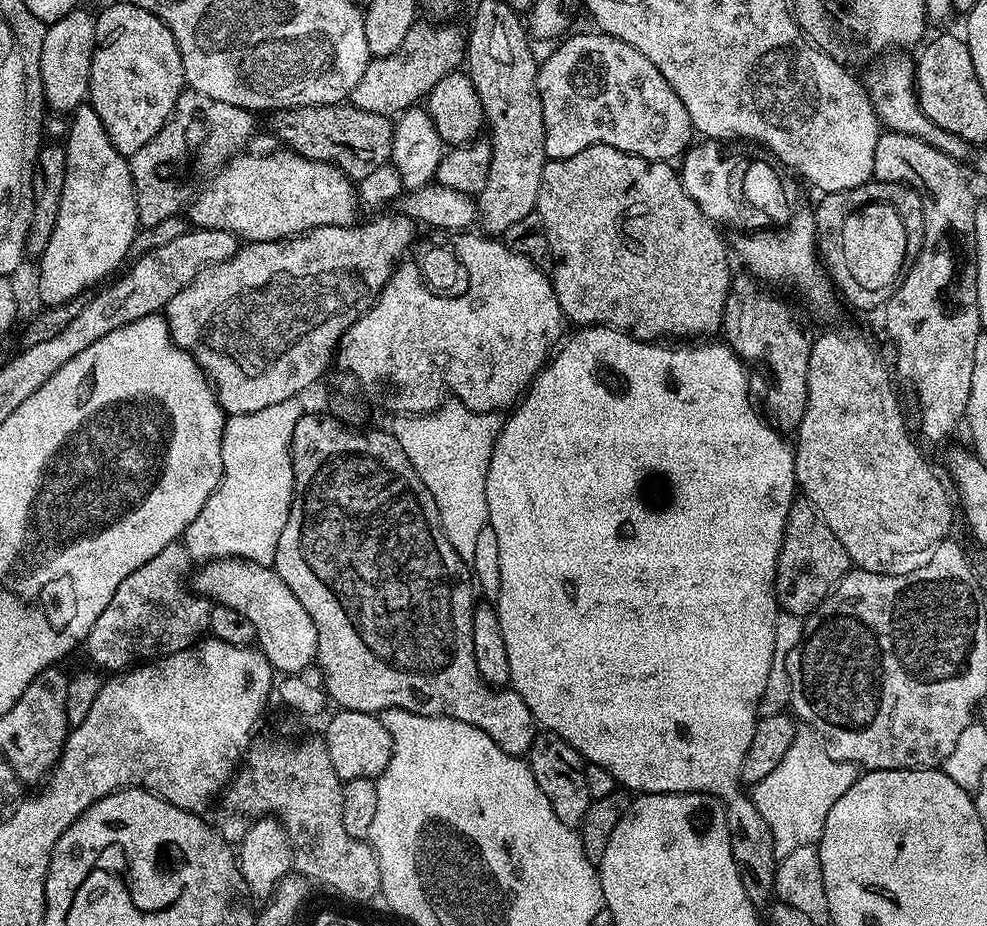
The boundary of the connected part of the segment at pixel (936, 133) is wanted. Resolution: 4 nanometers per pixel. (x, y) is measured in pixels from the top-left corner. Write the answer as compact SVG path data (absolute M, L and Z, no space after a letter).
M908 54L901 60L892 60L889 64L884 64L881 68L876 68L866 79L868 97L872 99L872 105L876 111L876 119L889 132L898 134L910 134L914 138L920 138L930 146L942 150L942 154L953 156L958 161L965 159L964 155L970 152L970 146L962 138L942 130L926 114L922 114L920 103L916 100L916 73L914 71L913 57Z

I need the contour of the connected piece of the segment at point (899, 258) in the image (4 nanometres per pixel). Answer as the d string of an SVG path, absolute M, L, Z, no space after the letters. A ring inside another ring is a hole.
M880 201L864 204L858 211L846 218L846 222L838 229L838 236L840 236L839 251L844 254L844 262L851 274L850 280L854 280L854 282L850 282L850 286L856 284L856 286L866 288L866 290L895 289L906 266L906 230L897 211L892 206Z

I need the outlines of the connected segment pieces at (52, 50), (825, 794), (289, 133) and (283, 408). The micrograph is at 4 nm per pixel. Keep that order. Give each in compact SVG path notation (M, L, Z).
M78 7L62 19L47 25L44 30L40 77L44 103L56 114L71 114L88 99L90 66L96 45L96 21L93 13L84 11L83 7Z
M797 727L794 742L790 742L790 750L786 750L786 758L782 758L782 762L778 762L778 766L774 766L774 770L770 770L770 774L766 774L750 792L754 806L770 826L774 854L779 858L798 850L798 846L819 845L830 806L850 790L857 775L857 765L830 758L823 740L811 728Z
M350 102L277 108L267 120L273 134L284 143L281 145L297 155L333 164L353 182L366 178L366 174L378 170L378 166L389 163L392 158L393 121L382 114L370 114L370 110L358 110Z
M299 399L287 400L286 402L277 402L274 406L266 406L262 410L254 410L250 414L242 414L241 416L229 415L227 417L222 440L222 466L224 467L224 473L220 479L220 485L214 490L214 494L210 494L210 498L206 498L206 506L202 506L198 518L194 518L194 522L190 522L190 526L184 531L182 537L182 542L186 546L186 550L191 554L193 561L249 560L255 564L275 565L278 538L282 534L282 526L286 526L288 521L296 486L296 475L292 469L292 439L294 438L294 426L298 426L298 418L302 418L306 411L305 405L302 406L300 403Z

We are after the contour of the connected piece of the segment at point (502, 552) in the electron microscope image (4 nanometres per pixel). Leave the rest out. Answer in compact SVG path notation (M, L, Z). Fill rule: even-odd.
M580 326L576 333L559 345L560 353L553 355L540 369L538 375L529 383L528 391L515 405L512 417L503 421L492 457L488 463L486 474L486 506L490 532L496 535L496 564L500 567L500 597L494 600L494 607L500 625L502 638L506 638L506 658L510 662L510 684L520 695L522 702L530 710L537 725L543 731L552 732L562 738L589 764L602 766L602 770L610 770L621 789L632 794L662 794L663 792L703 792L713 798L729 798L737 795L742 781L740 771L744 765L746 754L750 750L750 738L754 738L754 730L760 710L762 690L766 690L766 674L770 674L770 662L774 662L774 622L778 605L776 603L776 567L778 554L782 550L782 538L786 530L788 515L798 496L796 483L796 458L791 443L783 440L781 433L763 415L752 409L753 397L749 396L676 396L676 351L675 347L667 348L664 342L645 342L635 340L626 332L599 326ZM600 368L609 368L617 372L628 385L624 392L612 393L599 380Z

